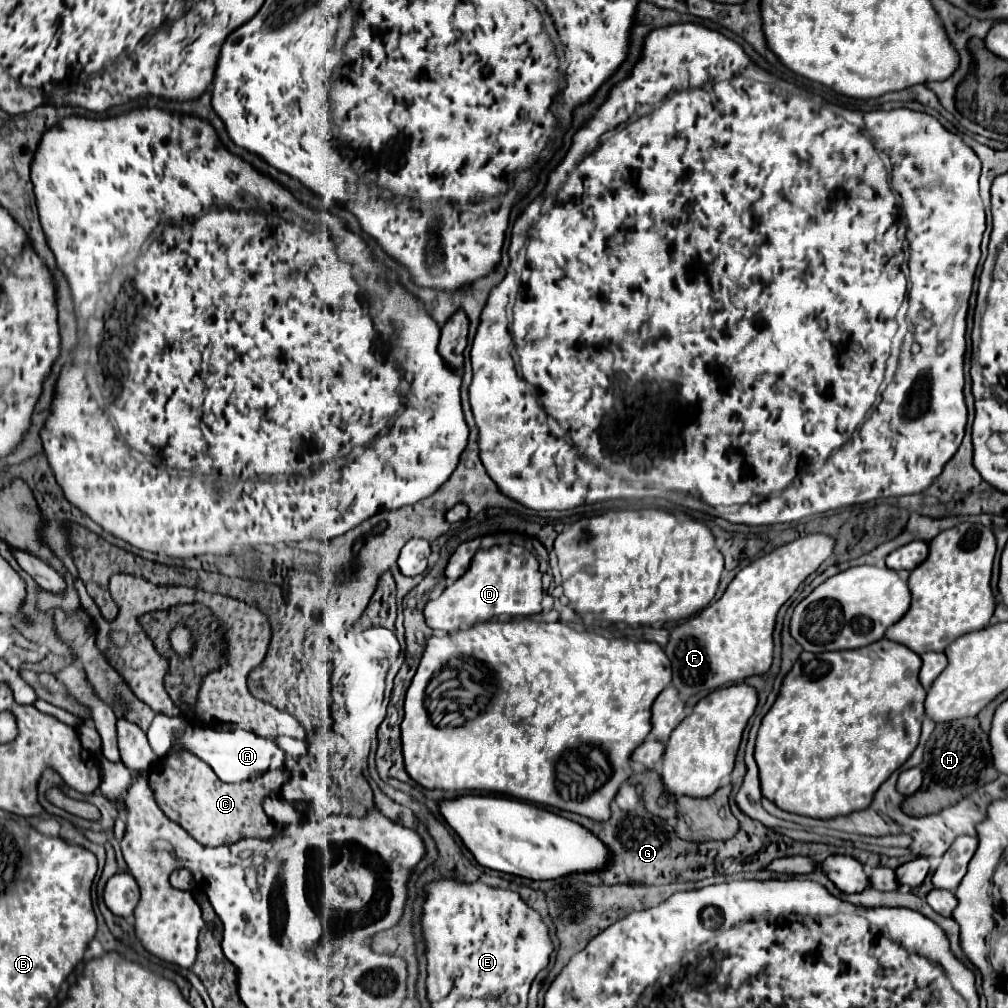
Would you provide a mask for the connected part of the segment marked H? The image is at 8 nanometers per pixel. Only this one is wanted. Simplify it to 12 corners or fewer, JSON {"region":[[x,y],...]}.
{"region":[[978,718],[936,724],[904,798],[908,816],[960,802],[998,778]]}

